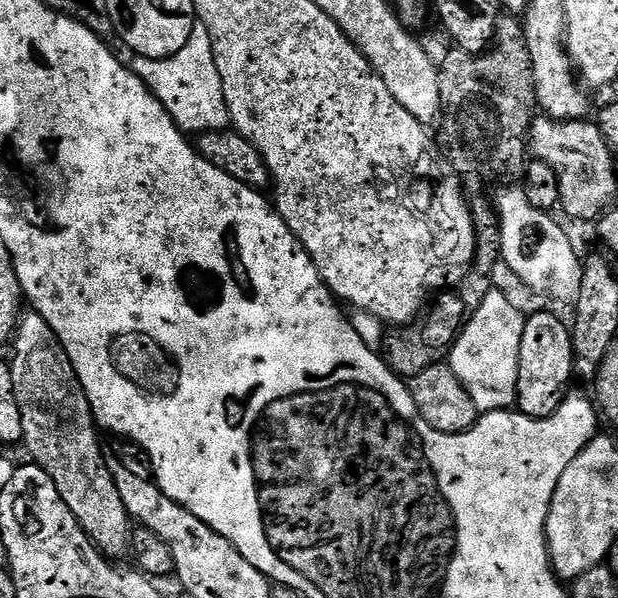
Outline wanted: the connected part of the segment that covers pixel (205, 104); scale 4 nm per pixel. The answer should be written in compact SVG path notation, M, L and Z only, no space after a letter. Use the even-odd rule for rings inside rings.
M199 21L193 26L191 37L179 53L170 59L134 58L131 70L149 86L149 92L167 109L167 113L177 122L177 126L186 133L200 133L202 131L223 131L230 126L227 101L223 97L223 81L219 81L219 69L215 65L215 53L209 31Z

